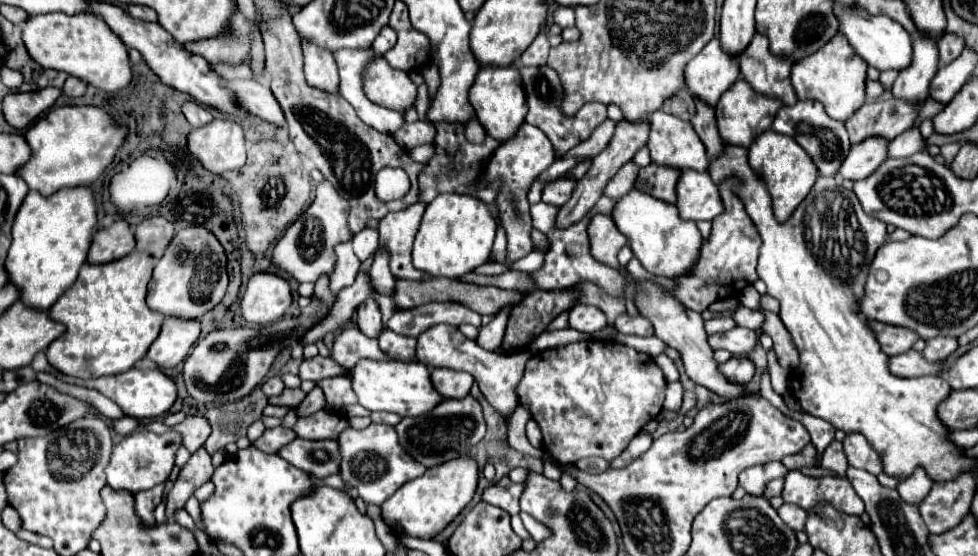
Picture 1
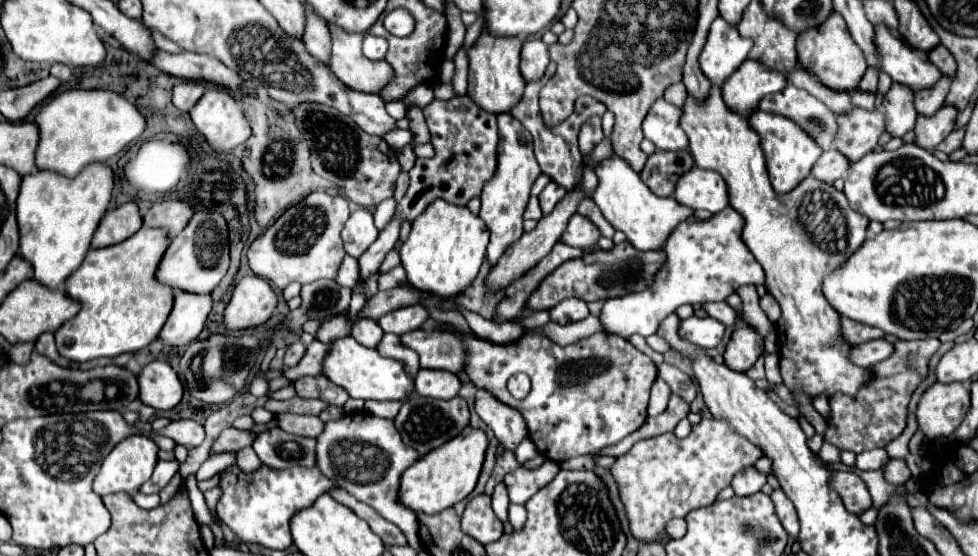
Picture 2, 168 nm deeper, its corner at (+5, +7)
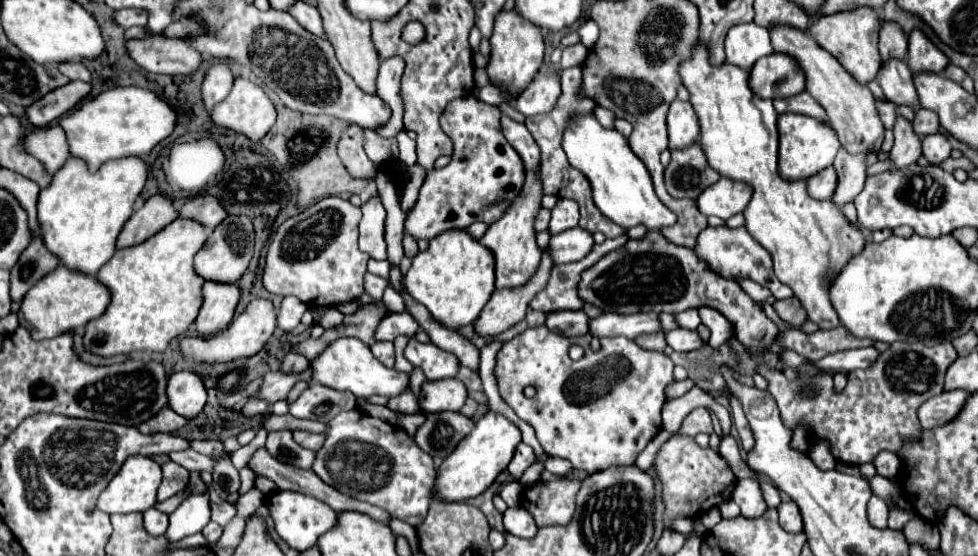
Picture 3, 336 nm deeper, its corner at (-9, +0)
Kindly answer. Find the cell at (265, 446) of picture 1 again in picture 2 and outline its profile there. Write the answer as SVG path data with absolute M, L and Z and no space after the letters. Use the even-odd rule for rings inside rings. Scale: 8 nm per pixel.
M229 427L219 435L217 443L213 443L213 451L211 453L221 453L221 451L235 451L237 453L239 449L253 445L255 437L257 435L253 431L241 431L241 429Z

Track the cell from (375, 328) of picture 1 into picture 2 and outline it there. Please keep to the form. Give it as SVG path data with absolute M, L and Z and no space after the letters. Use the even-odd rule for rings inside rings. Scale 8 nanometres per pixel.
M363 317L363 319L357 321L357 325L353 325L351 335L353 335L357 341L361 341L361 345L365 345L365 347L375 347L375 345L381 341L383 331L381 331L381 327L379 327L377 321Z

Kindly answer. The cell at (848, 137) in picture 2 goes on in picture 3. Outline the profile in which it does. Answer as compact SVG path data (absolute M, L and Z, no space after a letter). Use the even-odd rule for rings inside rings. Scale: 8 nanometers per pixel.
M843 148L835 158L835 172L837 172L837 188L831 200L841 208L847 202L853 202L855 196L863 190L865 184L865 158L867 154L847 154Z

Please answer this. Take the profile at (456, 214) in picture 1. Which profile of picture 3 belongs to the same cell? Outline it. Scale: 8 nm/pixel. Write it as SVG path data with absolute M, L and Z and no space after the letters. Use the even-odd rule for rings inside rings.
M449 230L435 236L429 248L413 258L403 284L409 296L417 304L423 304L435 322L449 330L461 330L479 318L495 290L495 260L485 246L463 230Z

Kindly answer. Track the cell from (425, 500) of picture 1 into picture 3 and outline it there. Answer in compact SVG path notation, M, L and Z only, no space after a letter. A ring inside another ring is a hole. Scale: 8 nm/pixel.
M489 408L475 424L473 432L467 438L463 438L455 448L455 452L441 464L433 488L435 496L443 498L445 502L457 502L457 500L461 502L479 496L507 468L519 442L521 442L521 430L511 420L507 420L501 412Z

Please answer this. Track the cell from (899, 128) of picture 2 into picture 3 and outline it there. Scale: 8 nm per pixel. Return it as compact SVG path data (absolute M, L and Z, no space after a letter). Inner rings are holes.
M899 116L893 132L895 132L895 144L889 152L889 160L893 164L891 170L899 170L915 164L921 156L921 140L917 138L917 134L913 134L911 122Z

